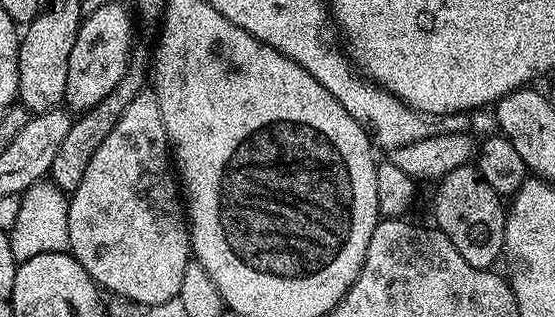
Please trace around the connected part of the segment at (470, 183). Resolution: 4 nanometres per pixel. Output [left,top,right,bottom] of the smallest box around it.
[433,164,507,269]

